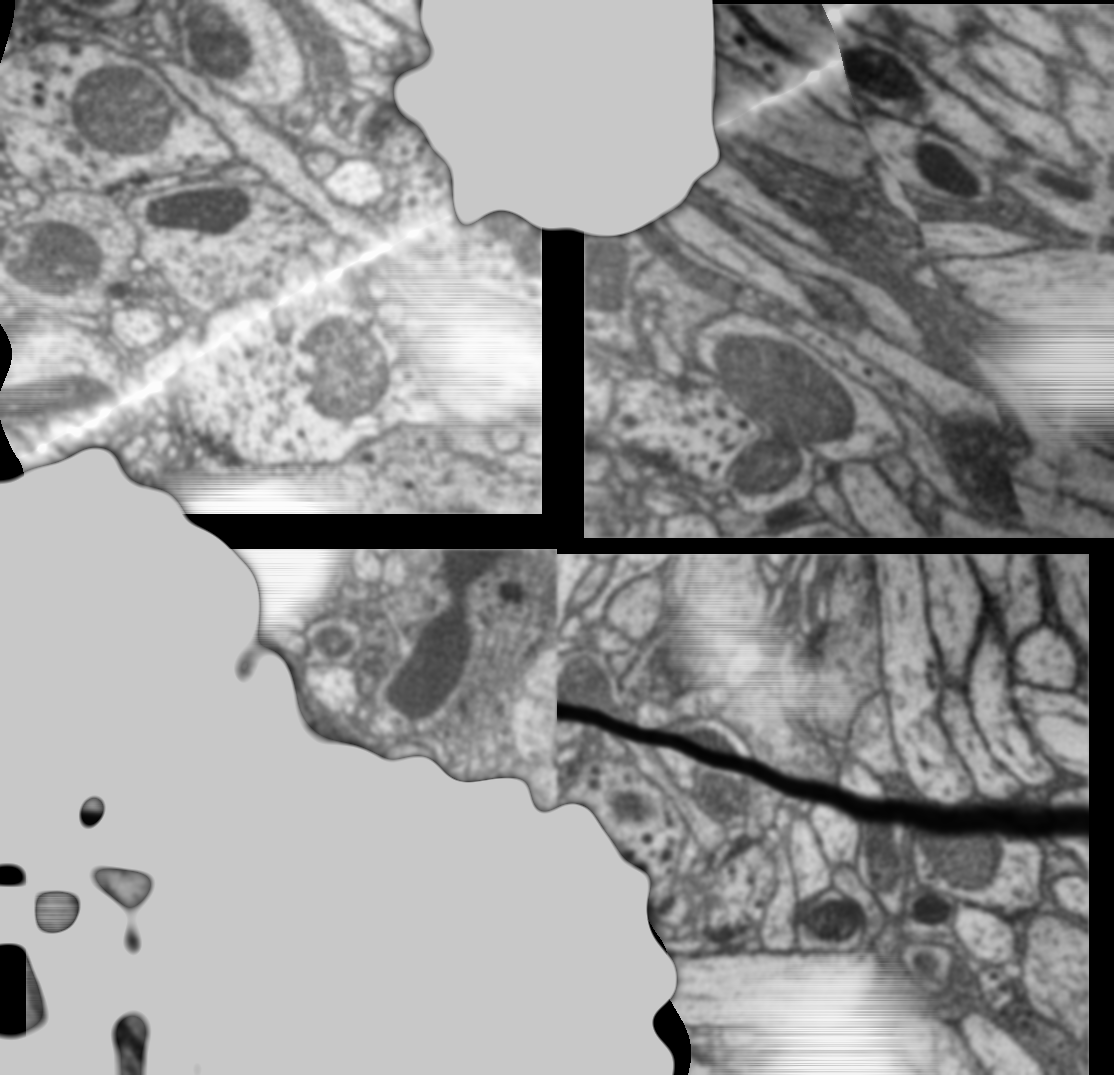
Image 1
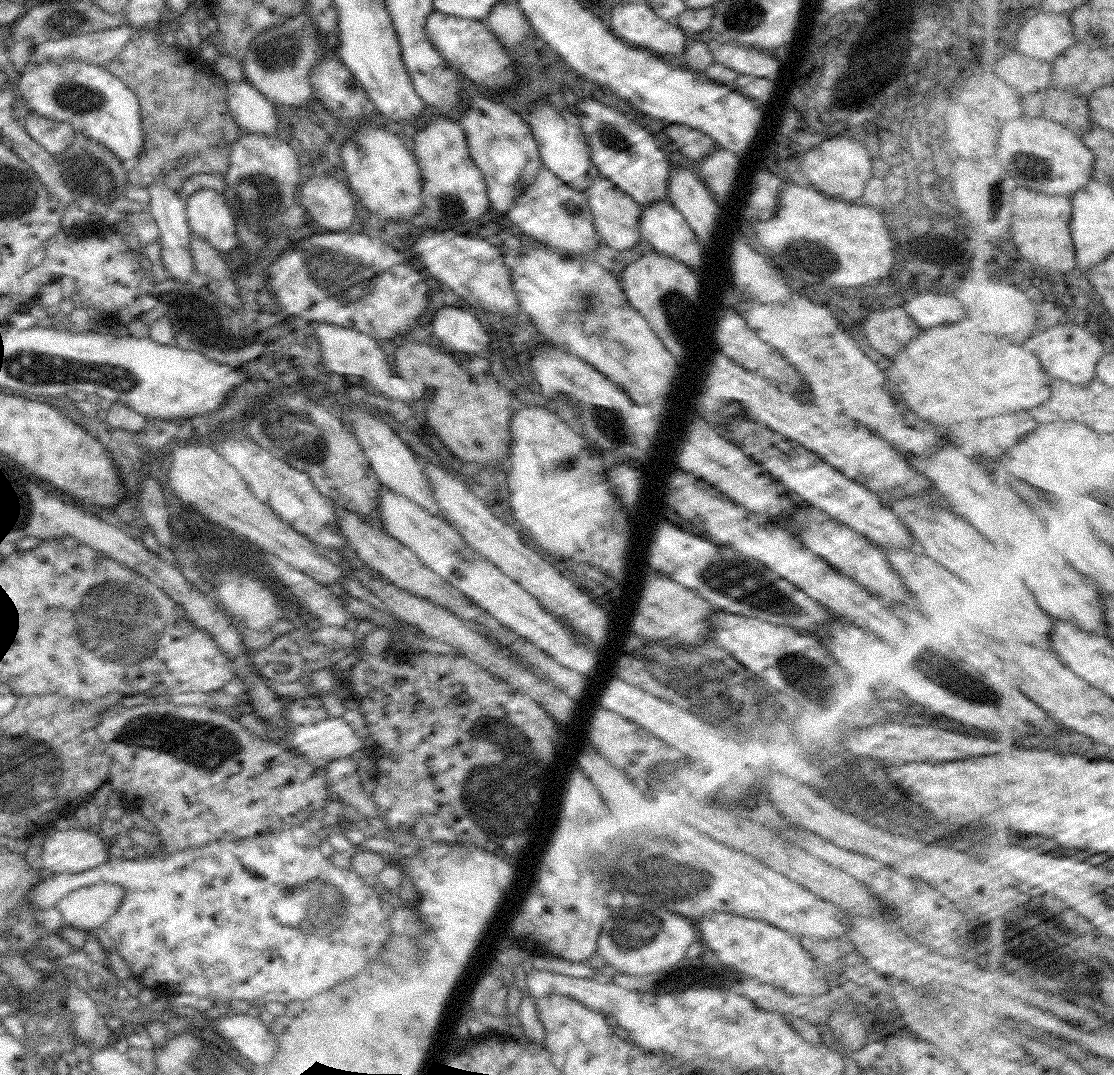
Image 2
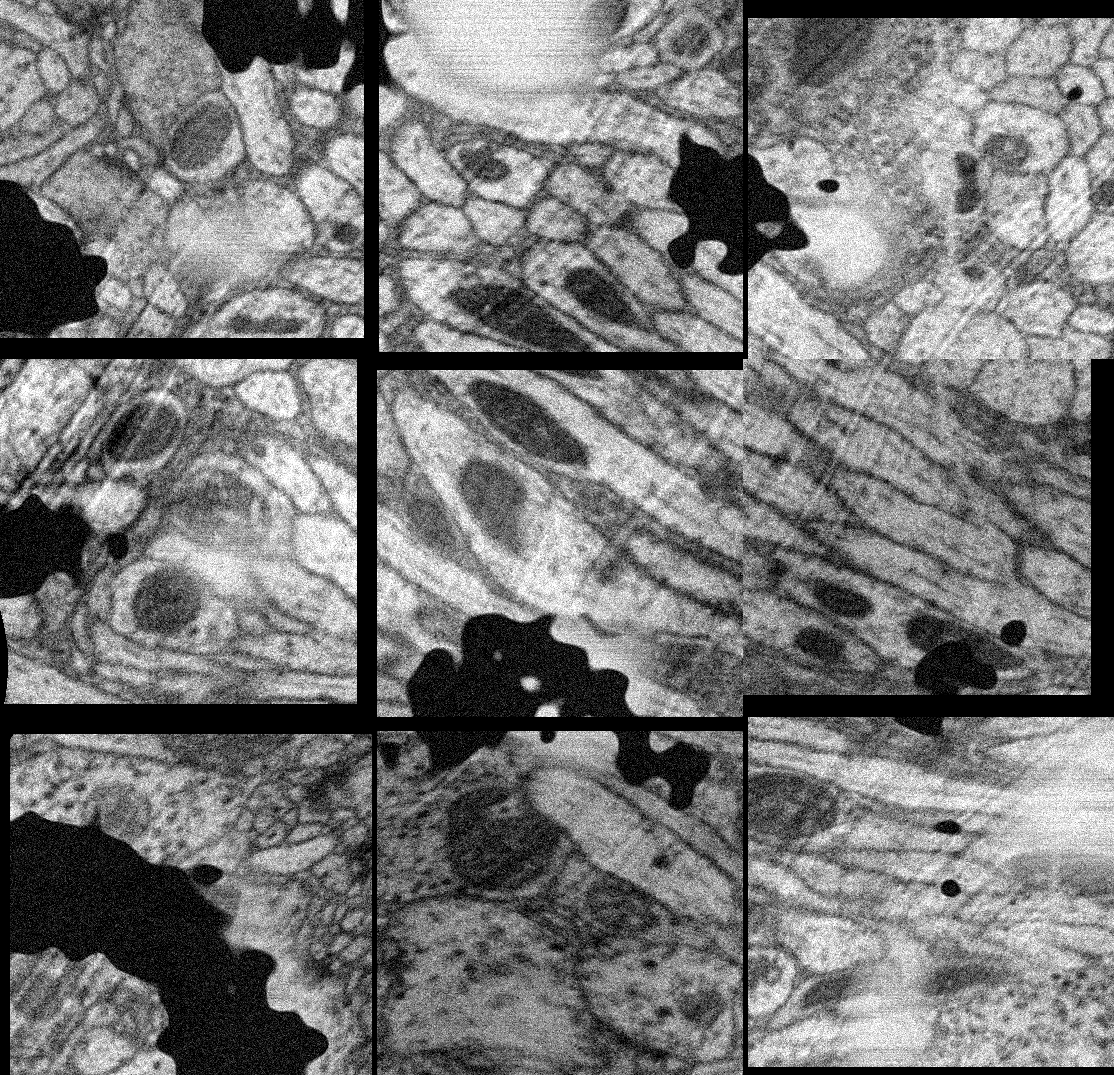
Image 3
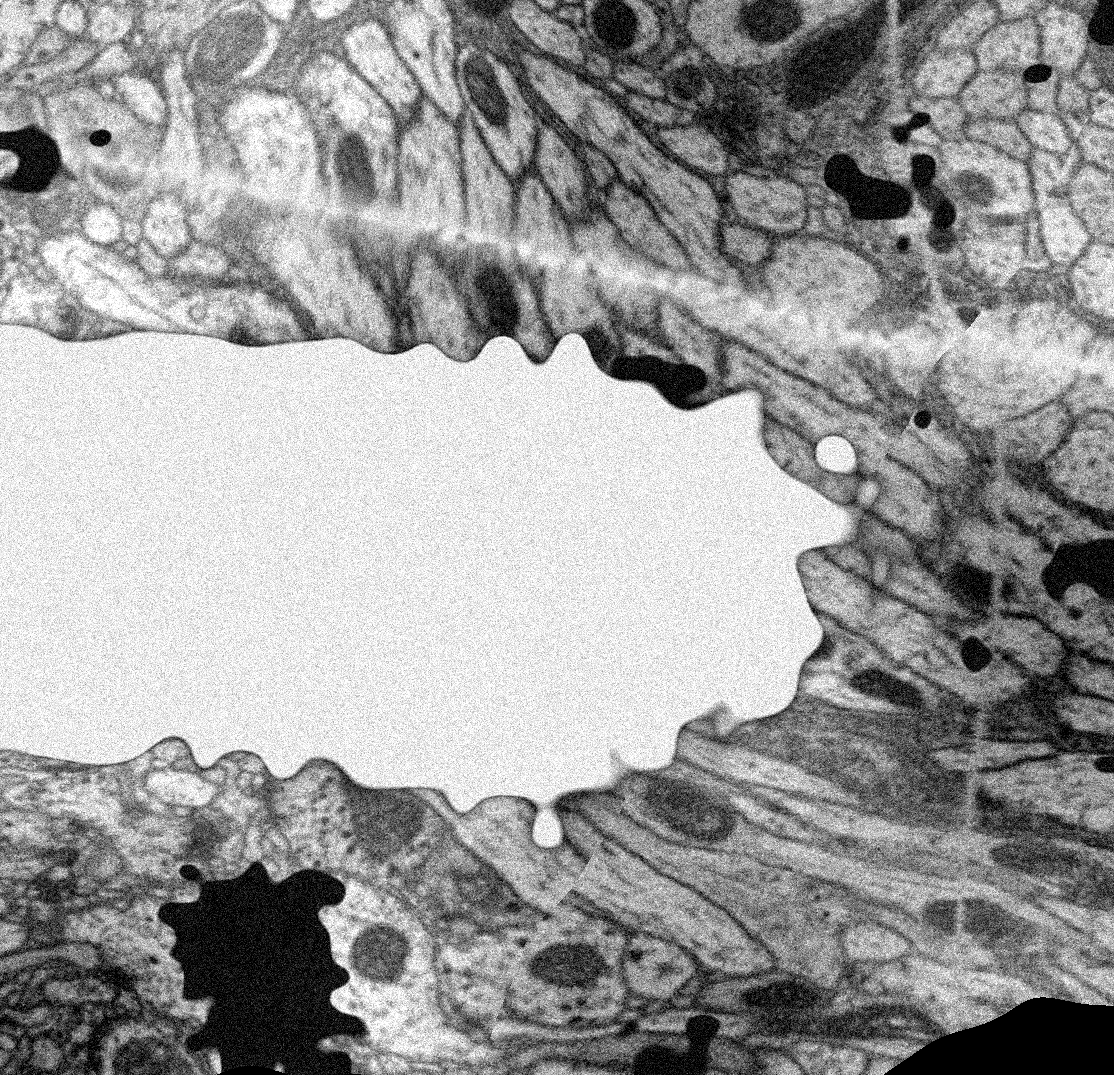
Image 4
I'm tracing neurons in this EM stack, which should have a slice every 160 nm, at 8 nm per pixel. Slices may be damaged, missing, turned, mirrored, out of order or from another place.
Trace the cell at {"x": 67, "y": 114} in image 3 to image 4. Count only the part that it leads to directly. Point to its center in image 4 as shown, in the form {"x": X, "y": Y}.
{"x": 109, "y": 24}

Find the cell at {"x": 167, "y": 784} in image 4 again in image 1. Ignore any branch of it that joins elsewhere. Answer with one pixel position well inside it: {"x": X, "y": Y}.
{"x": 355, "y": 182}

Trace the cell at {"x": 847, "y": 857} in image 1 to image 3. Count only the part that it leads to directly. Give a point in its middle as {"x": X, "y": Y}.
{"x": 160, "y": 287}

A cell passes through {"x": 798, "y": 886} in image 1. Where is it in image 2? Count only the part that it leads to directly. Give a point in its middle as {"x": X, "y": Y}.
{"x": 170, "y": 212}

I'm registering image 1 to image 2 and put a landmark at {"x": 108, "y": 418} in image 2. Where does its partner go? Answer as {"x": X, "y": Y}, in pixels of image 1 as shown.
{"x": 720, "y": 1043}

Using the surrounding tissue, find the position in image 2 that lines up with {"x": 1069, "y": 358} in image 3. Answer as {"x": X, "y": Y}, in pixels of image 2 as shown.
{"x": 1095, "y": 413}

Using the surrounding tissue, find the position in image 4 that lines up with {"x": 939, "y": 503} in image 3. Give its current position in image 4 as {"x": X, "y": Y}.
{"x": 957, "y": 571}

